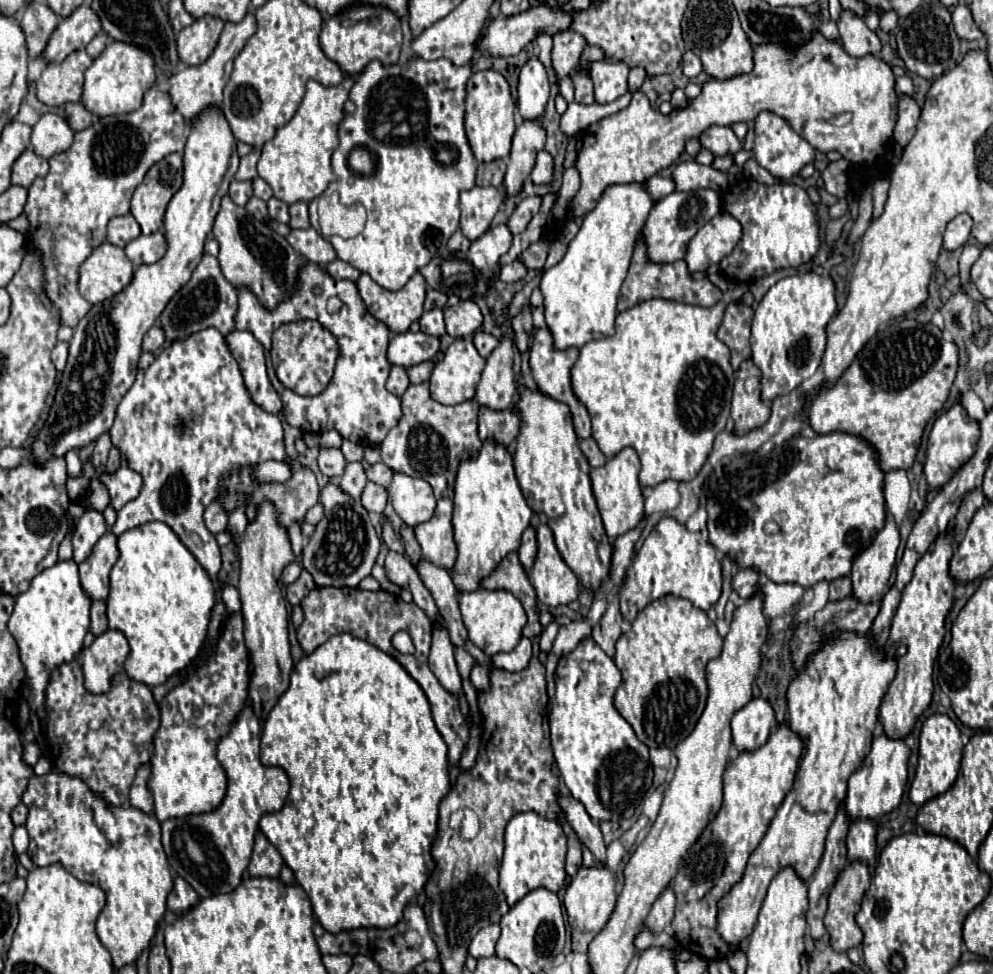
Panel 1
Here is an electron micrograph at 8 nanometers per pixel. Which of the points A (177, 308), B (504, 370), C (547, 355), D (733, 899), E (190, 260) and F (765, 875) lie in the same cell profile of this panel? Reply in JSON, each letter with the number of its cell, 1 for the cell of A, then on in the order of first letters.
{"A":1,"B":2,"C":3,"D":4,"E":5,"F":4}

